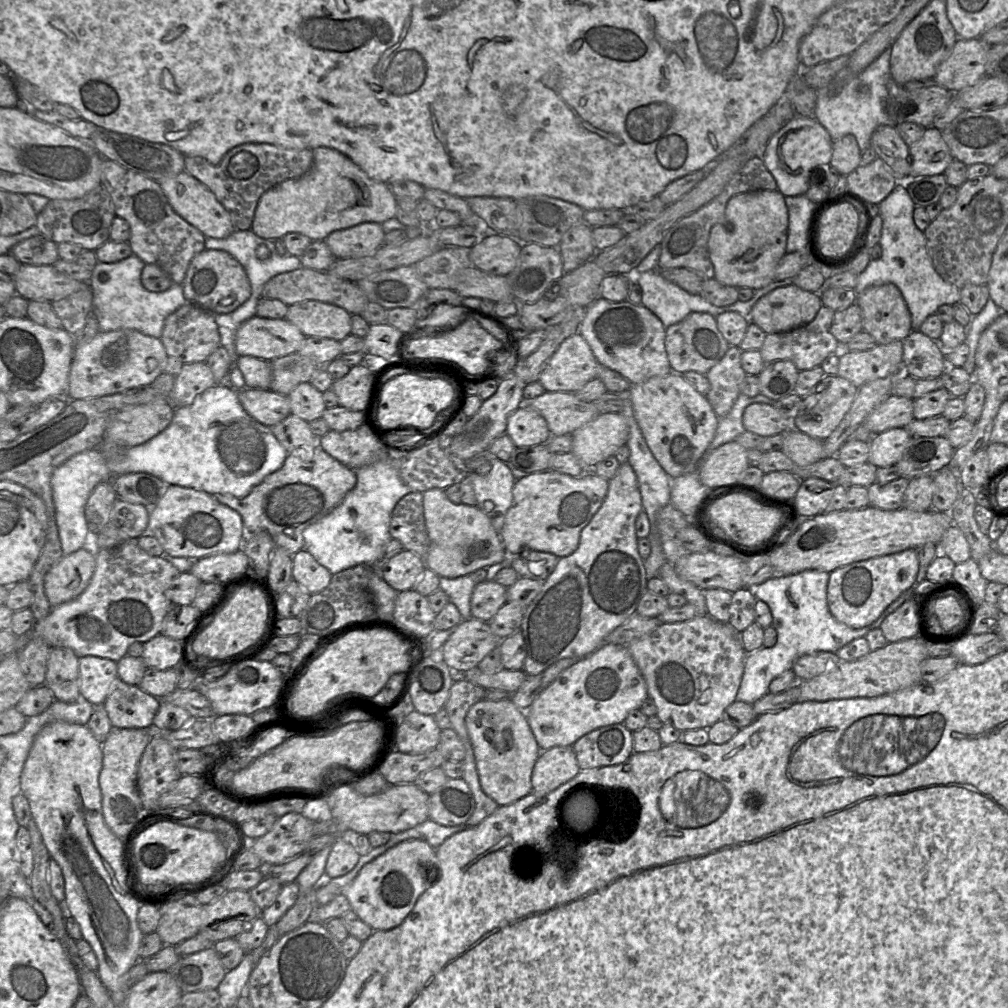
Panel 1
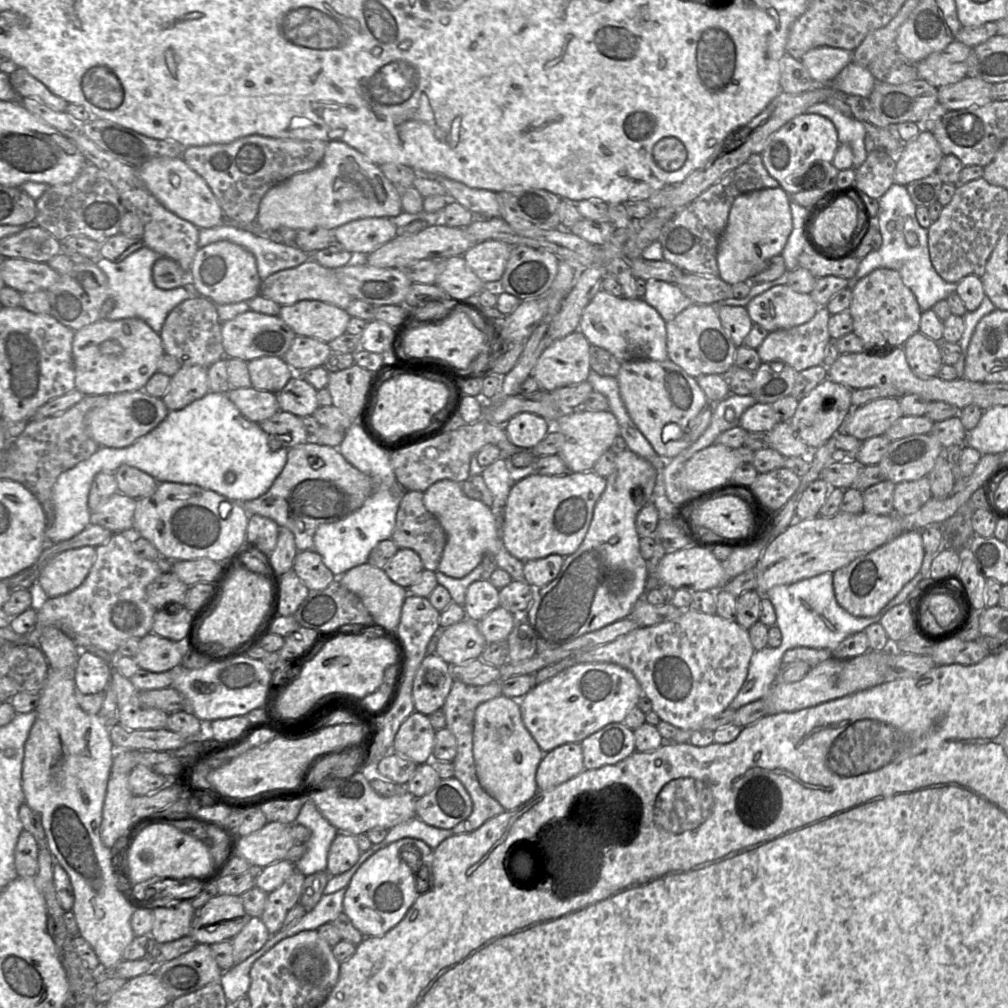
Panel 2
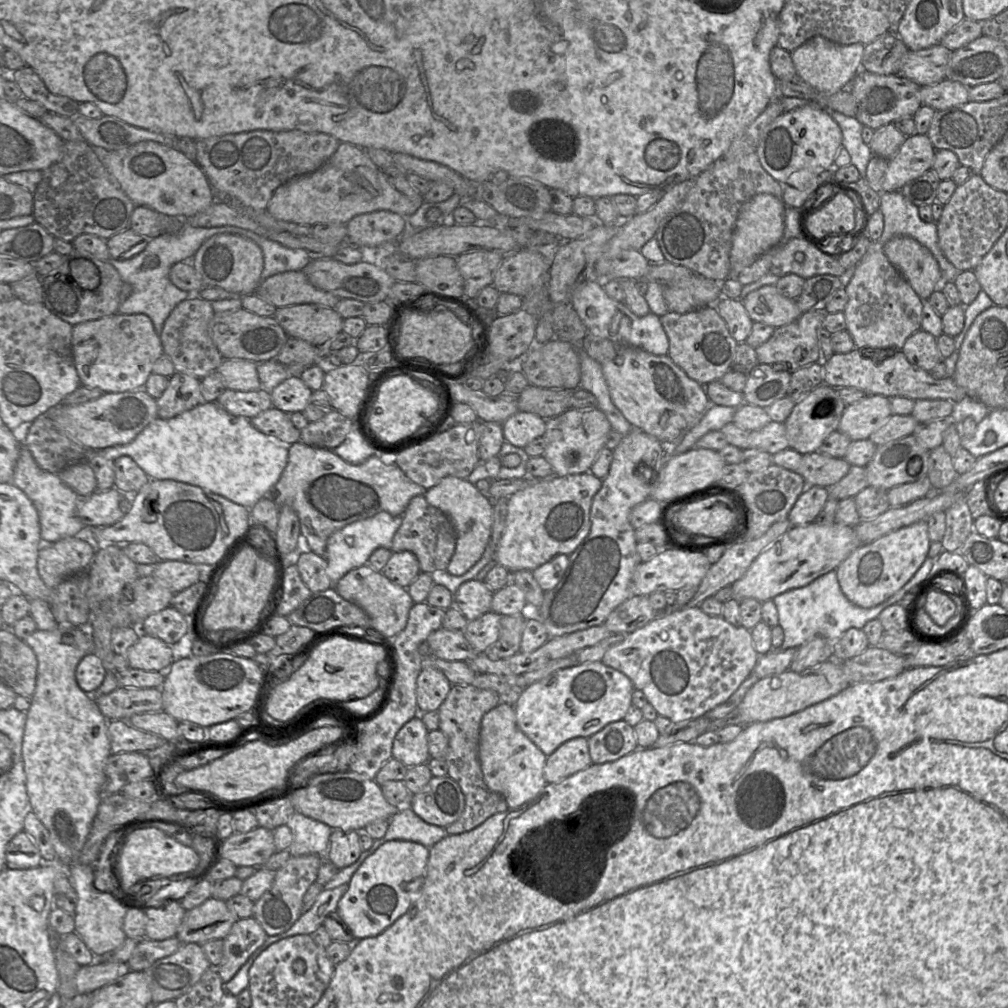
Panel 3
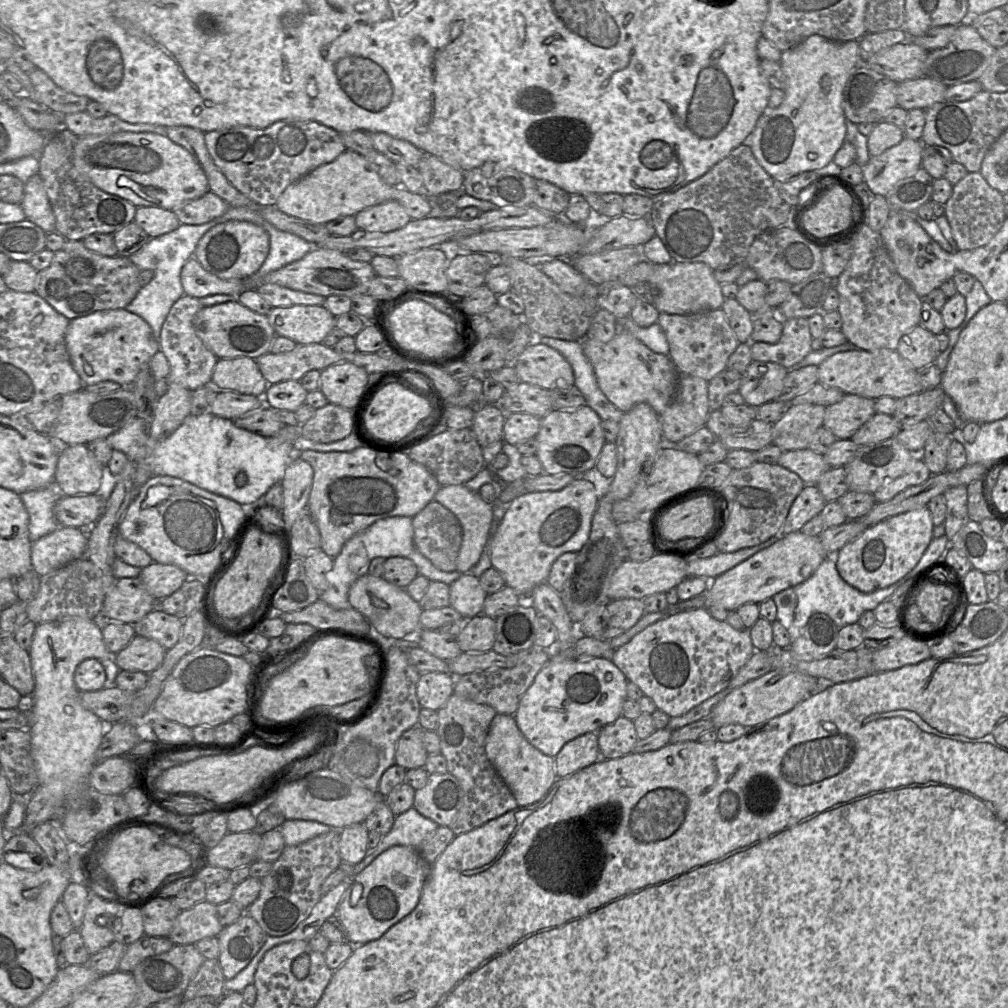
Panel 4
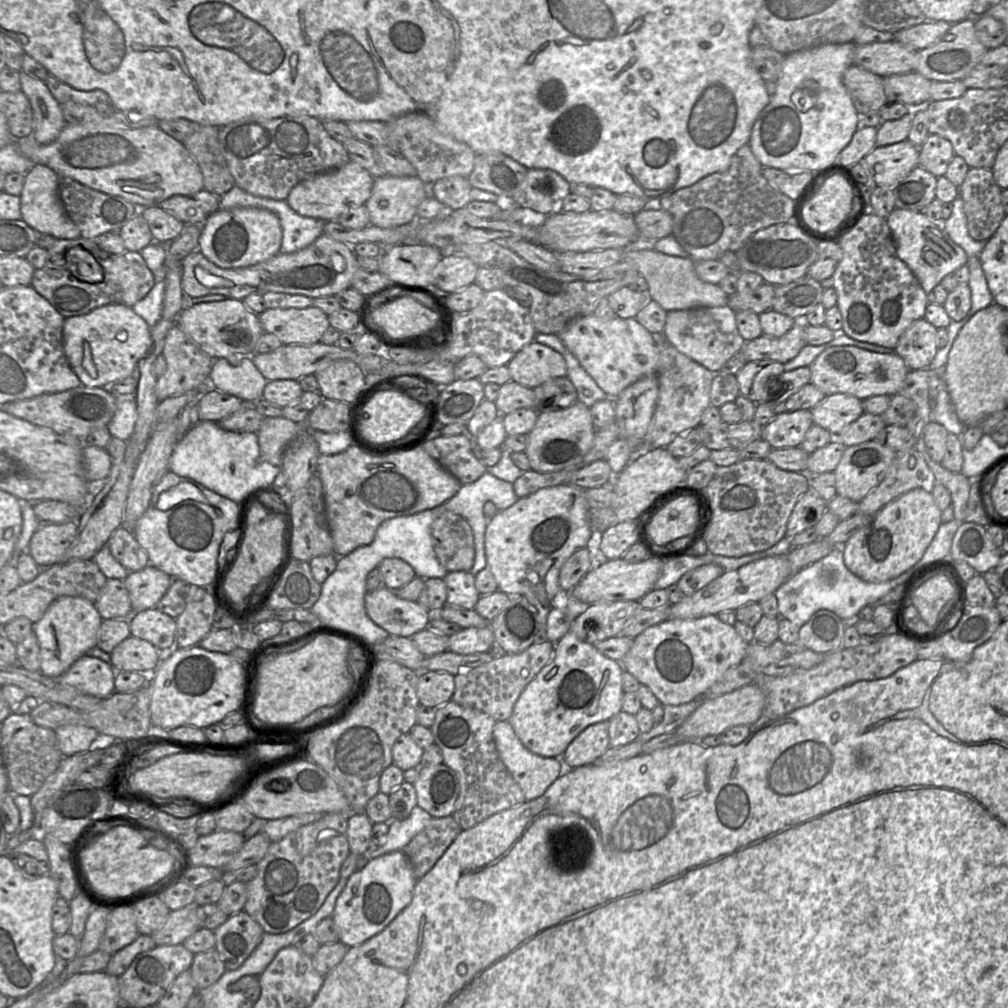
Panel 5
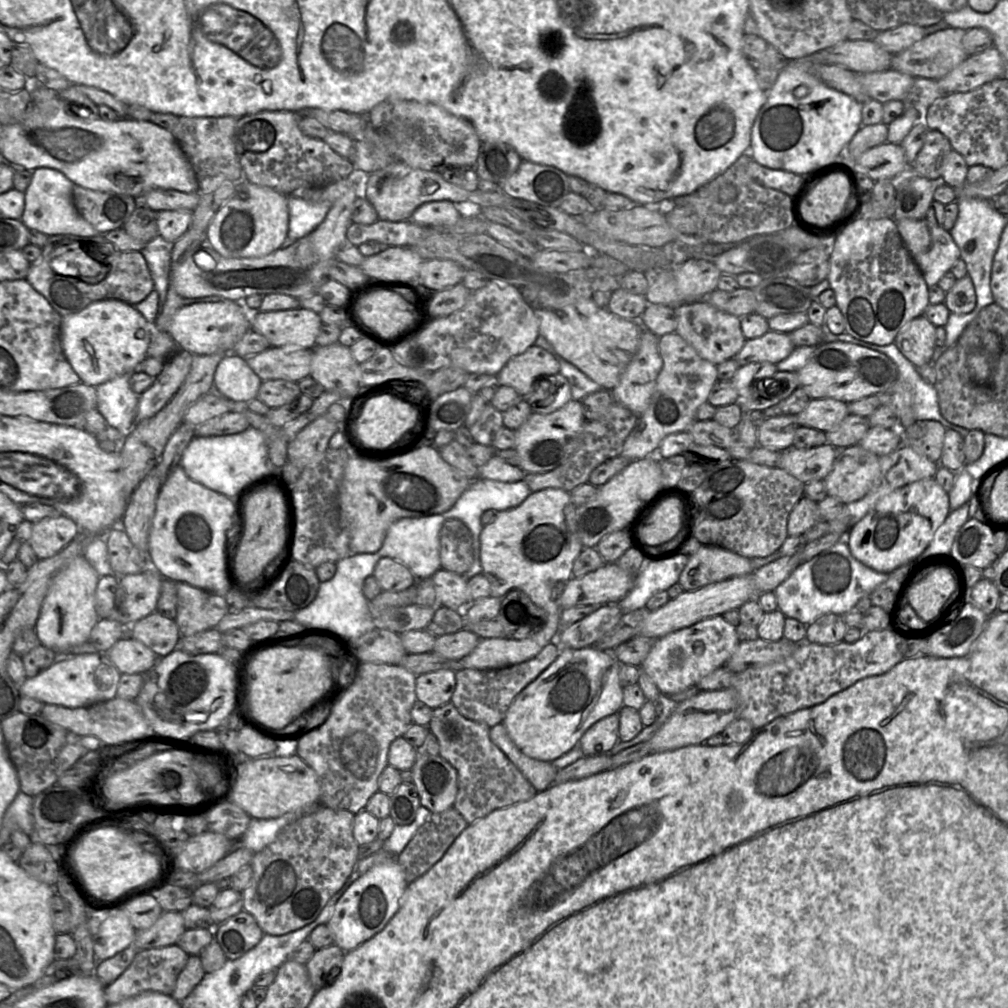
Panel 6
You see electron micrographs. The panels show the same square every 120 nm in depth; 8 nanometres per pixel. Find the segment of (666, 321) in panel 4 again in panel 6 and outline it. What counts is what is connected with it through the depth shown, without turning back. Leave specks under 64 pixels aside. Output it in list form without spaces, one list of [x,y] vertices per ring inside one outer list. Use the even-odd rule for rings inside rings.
[[[706,300],[684,304],[674,310],[677,321],[675,333],[692,346],[700,357],[715,366],[733,359],[745,344],[740,318],[717,309]]]

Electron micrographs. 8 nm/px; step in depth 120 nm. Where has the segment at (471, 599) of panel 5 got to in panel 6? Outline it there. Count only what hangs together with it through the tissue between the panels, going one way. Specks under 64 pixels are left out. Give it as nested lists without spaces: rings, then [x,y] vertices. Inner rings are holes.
[[[440,569],[432,576],[438,605],[465,609],[469,605],[468,580],[465,575]]]

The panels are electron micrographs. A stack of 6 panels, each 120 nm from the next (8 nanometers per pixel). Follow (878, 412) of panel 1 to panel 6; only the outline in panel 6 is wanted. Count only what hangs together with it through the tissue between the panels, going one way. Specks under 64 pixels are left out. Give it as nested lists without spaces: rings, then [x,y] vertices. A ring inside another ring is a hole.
[[[831,398],[810,399],[807,406],[796,415],[799,426],[828,432],[847,415],[847,404]]]

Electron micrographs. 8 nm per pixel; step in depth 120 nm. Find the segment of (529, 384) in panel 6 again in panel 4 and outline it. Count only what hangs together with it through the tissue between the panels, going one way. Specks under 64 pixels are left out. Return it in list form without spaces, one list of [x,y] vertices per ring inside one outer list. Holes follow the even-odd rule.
[[[534,340],[512,364],[520,382],[547,390],[566,389],[574,385],[569,362],[556,349]]]

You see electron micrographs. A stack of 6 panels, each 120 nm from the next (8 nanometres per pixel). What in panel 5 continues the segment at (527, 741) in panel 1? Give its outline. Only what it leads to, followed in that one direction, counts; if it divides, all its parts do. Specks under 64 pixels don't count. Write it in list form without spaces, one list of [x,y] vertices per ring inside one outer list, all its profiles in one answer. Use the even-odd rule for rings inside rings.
[[[497,721],[493,729],[493,738],[501,760],[513,778],[521,787],[526,801],[540,797],[546,789],[564,772],[561,759],[543,757],[527,749],[516,735],[509,721]]]

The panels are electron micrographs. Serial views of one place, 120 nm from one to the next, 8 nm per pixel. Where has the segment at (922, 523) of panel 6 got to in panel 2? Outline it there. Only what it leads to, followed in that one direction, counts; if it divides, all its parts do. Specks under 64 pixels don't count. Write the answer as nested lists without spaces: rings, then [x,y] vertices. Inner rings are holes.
[[[921,530],[905,531],[889,543],[834,572],[833,586],[837,602],[855,617],[876,616],[921,570],[925,553]]]

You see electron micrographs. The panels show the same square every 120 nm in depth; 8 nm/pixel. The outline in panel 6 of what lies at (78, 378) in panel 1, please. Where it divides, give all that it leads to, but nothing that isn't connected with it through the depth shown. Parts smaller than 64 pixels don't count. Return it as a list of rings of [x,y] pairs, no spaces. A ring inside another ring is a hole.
[[[116,299],[95,301],[77,313],[63,316],[60,326],[64,356],[80,377],[80,382],[90,386],[138,370],[147,357],[152,333],[152,324],[134,305]]]

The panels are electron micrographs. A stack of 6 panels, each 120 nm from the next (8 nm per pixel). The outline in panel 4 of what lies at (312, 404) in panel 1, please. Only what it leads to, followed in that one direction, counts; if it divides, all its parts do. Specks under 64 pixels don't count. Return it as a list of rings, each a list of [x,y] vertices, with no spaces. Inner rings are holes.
[[[287,380],[268,385],[263,401],[270,408],[295,412],[305,403],[307,393],[300,381]]]

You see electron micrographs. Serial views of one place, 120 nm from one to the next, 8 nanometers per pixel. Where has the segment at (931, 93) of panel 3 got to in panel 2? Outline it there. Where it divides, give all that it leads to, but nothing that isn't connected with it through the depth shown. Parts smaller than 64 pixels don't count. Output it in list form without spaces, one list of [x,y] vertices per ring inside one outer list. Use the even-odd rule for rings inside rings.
[[[965,77],[955,84],[938,88],[938,104],[947,111],[985,106],[992,101],[992,85],[979,78]]]

